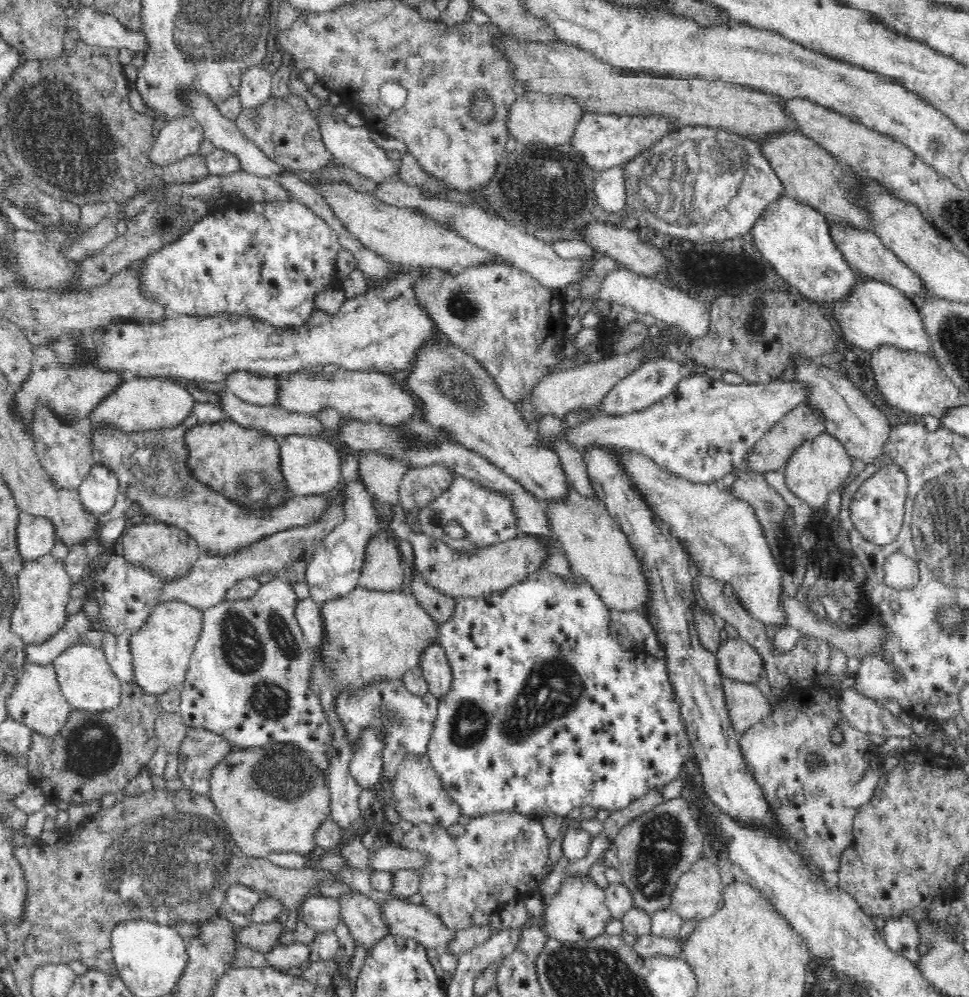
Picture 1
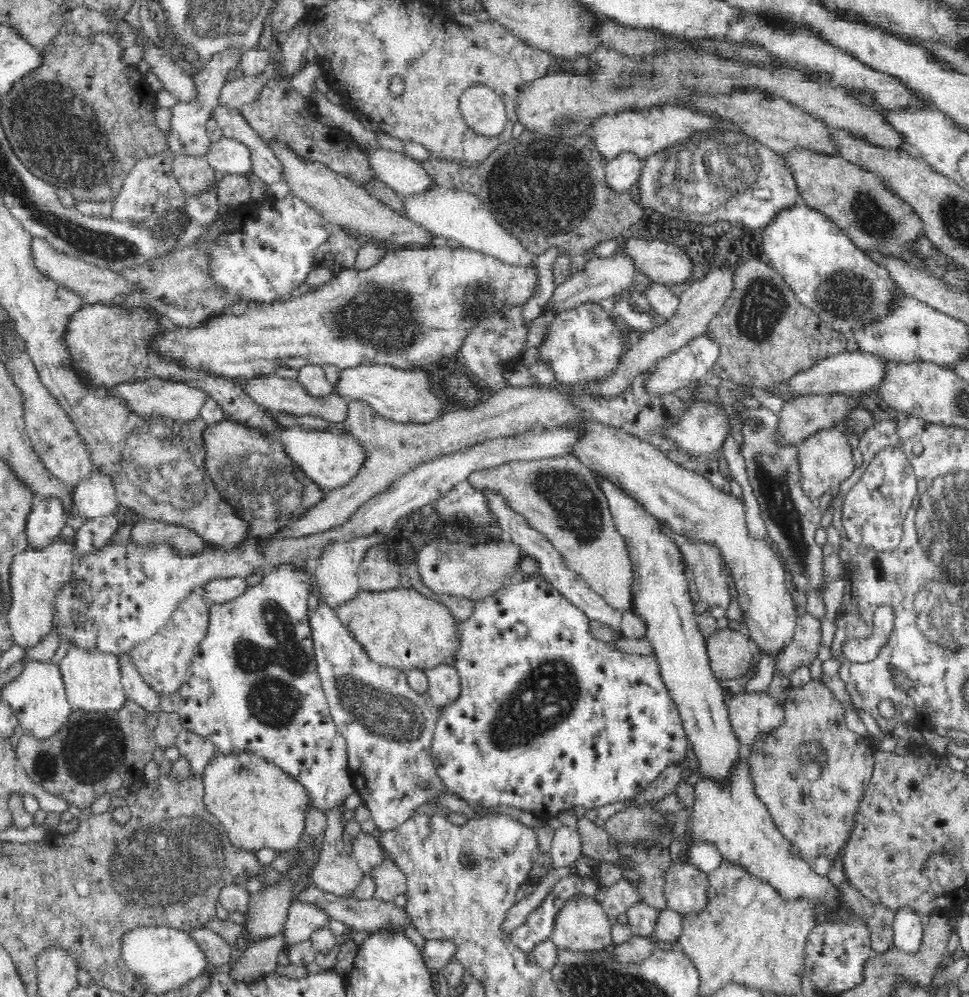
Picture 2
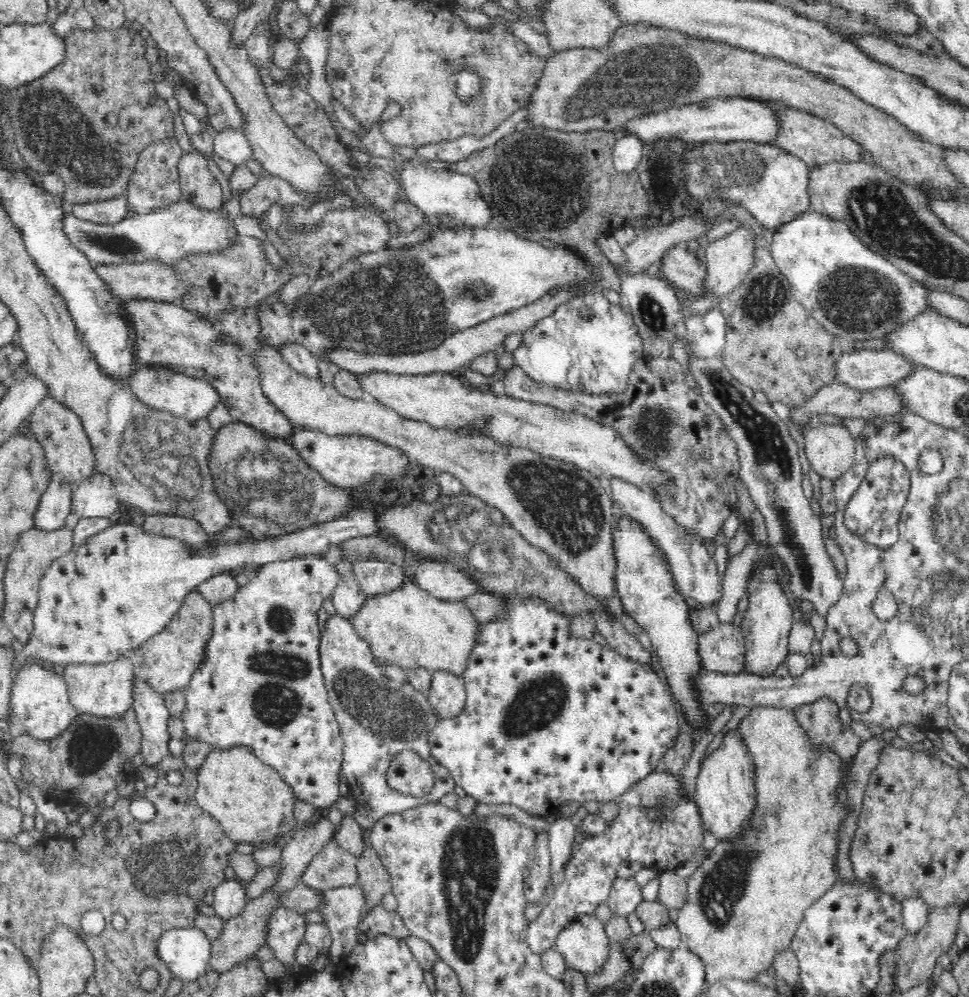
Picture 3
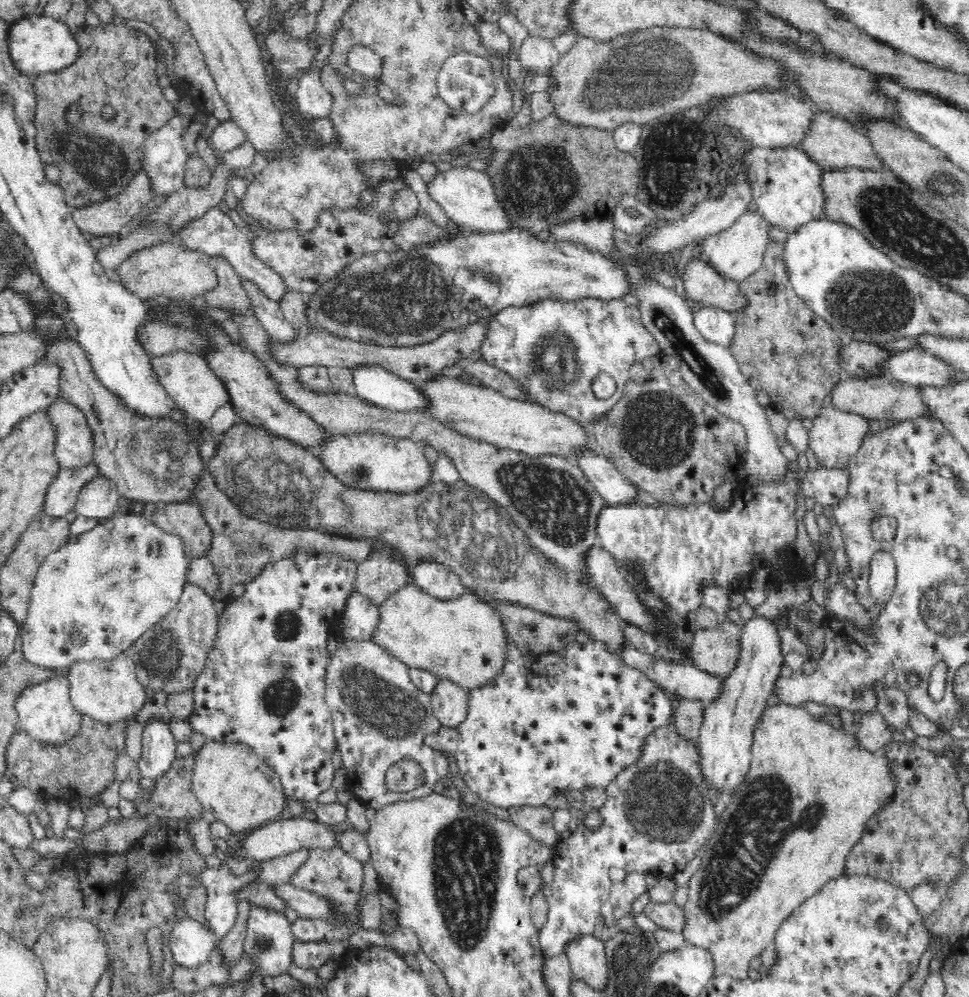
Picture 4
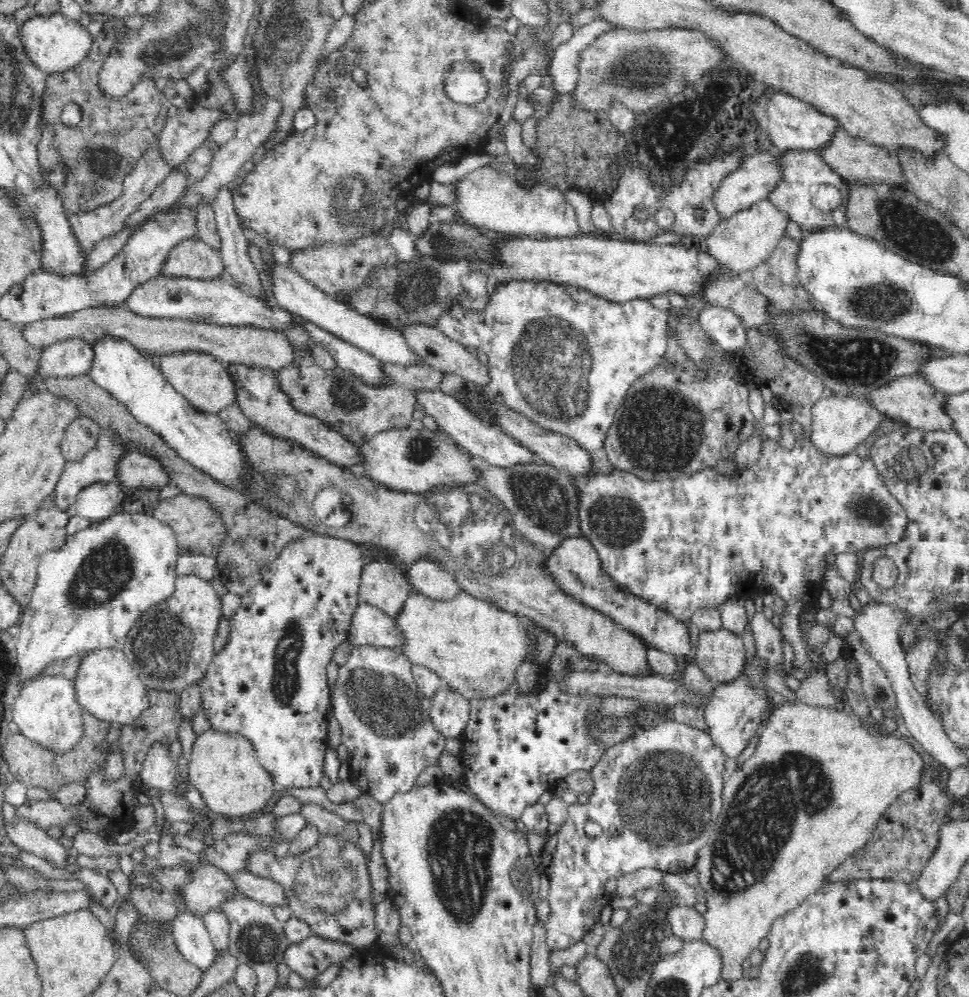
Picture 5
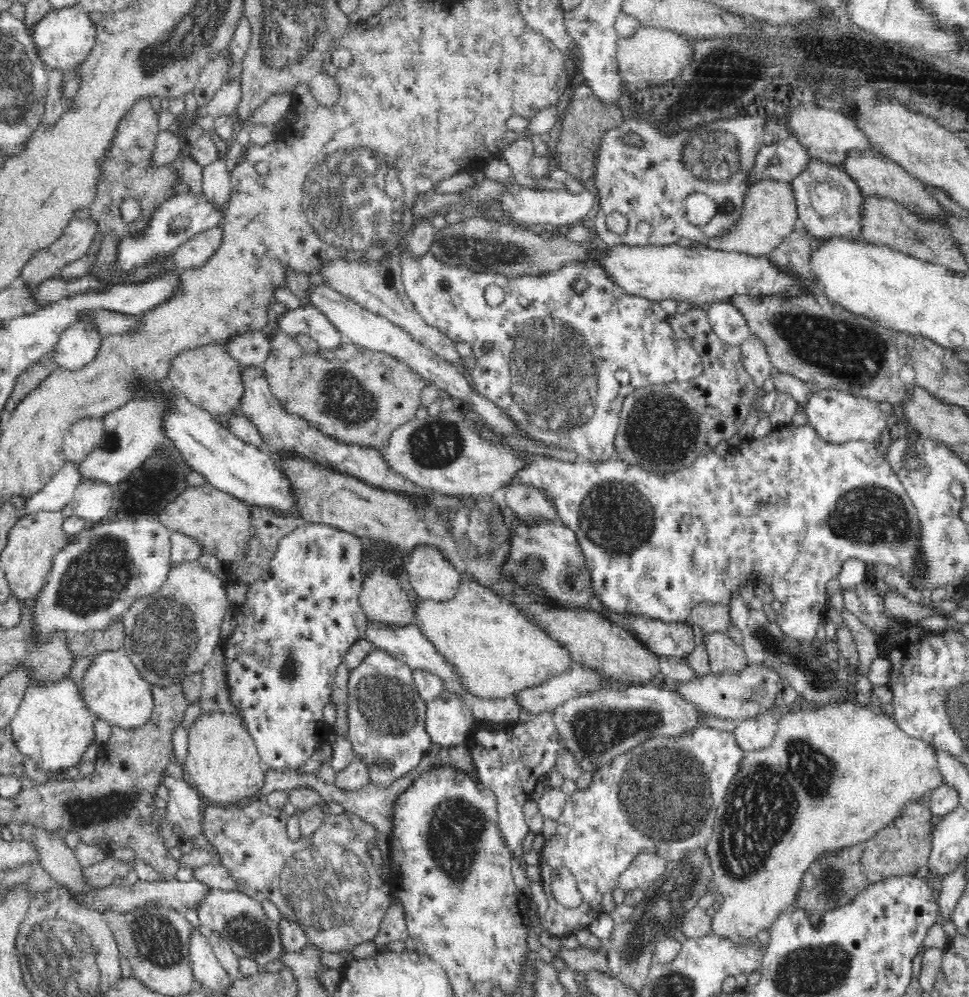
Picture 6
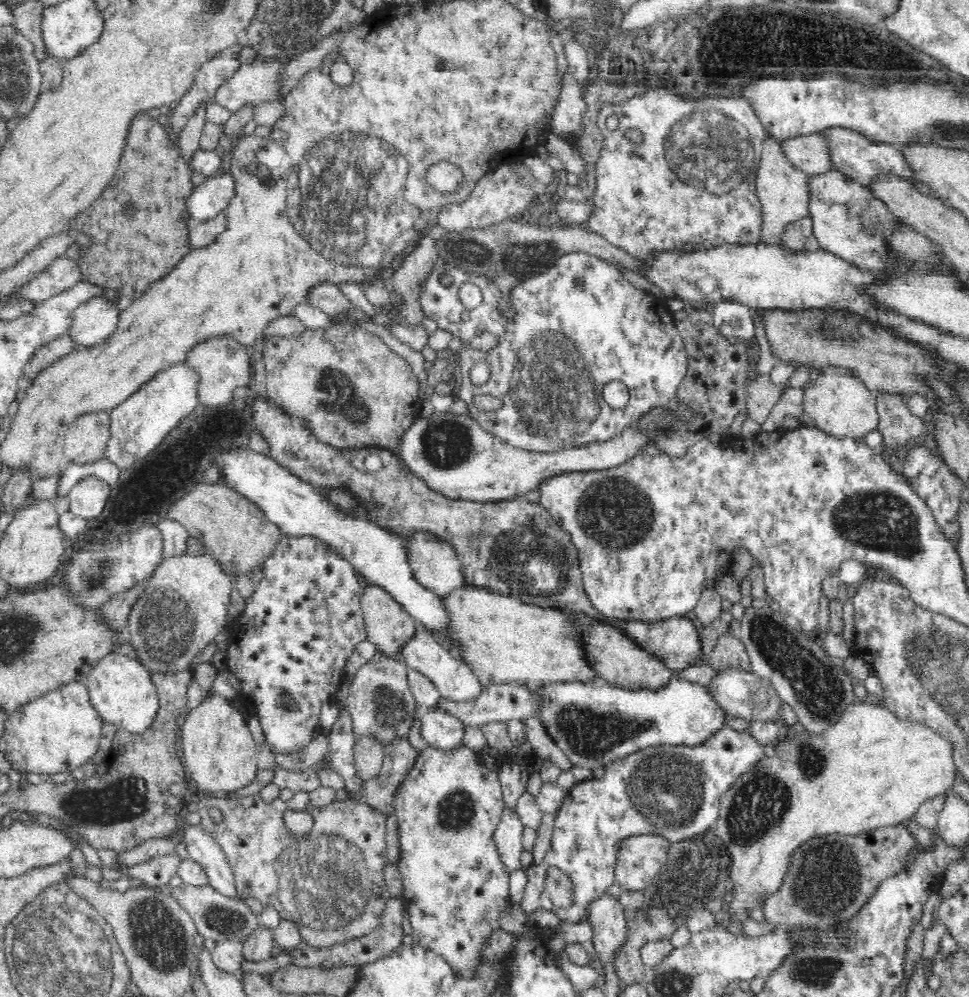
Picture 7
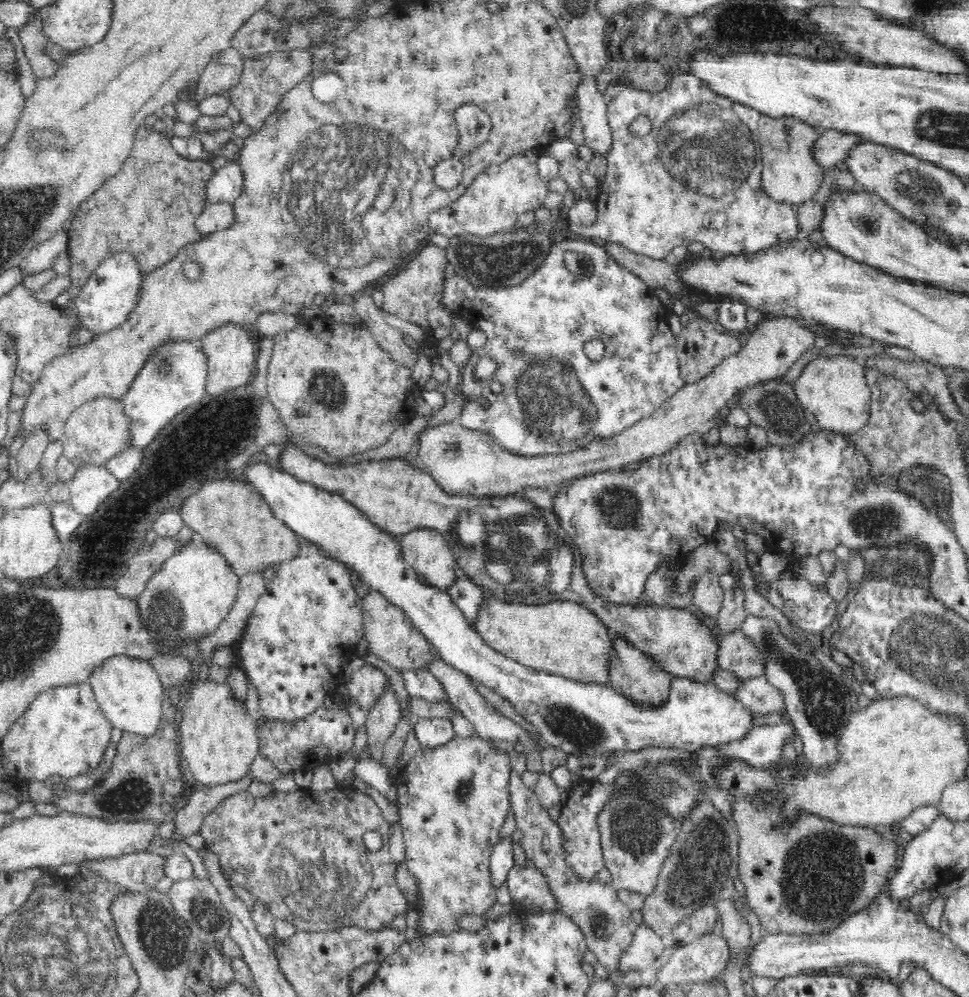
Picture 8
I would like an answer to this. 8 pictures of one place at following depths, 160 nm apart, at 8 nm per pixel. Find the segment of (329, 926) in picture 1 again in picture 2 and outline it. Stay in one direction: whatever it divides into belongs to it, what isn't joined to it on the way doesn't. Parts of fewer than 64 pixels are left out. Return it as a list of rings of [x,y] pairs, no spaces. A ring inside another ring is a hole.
[[[293,902],[283,920],[283,949],[287,952],[292,946],[308,940],[311,932],[328,926],[328,921],[329,916],[321,908],[305,902]]]

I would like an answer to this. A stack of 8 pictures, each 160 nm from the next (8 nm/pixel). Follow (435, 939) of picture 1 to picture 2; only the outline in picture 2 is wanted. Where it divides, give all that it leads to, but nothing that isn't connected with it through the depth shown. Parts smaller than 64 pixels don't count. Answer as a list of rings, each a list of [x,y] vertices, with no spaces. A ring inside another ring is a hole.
[[[316,885],[306,886],[304,890],[298,892],[297,900],[306,904],[313,904],[316,908],[321,908],[329,916],[329,921],[338,920],[344,922],[348,926],[354,928],[357,932],[376,932],[382,928],[392,928],[396,925],[406,923],[406,926],[411,926],[409,916],[405,913],[402,906],[397,906],[393,902],[382,902],[381,900],[356,900],[352,897],[343,897],[332,894],[328,891],[316,887]]]

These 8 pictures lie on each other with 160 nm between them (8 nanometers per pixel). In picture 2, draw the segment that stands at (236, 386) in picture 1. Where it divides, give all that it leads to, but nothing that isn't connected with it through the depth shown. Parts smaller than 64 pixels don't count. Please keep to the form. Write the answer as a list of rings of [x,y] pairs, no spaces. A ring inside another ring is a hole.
[[[277,374],[248,379],[248,382],[244,384],[244,388],[256,403],[261,404],[270,411],[280,412],[281,414],[293,416],[293,418],[311,416],[328,424],[345,424],[346,418],[348,418],[348,400],[344,399],[335,388],[325,395],[314,396],[306,391],[300,381],[280,377]]]

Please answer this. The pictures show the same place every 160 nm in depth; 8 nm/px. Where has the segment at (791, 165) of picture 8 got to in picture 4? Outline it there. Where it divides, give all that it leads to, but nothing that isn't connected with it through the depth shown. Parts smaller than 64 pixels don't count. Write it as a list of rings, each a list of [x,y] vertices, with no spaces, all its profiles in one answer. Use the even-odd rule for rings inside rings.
[[[748,210],[727,230],[712,234],[700,241],[706,262],[719,274],[738,283],[743,282],[757,272],[764,262],[764,256],[770,243],[770,226],[766,218],[756,210]]]

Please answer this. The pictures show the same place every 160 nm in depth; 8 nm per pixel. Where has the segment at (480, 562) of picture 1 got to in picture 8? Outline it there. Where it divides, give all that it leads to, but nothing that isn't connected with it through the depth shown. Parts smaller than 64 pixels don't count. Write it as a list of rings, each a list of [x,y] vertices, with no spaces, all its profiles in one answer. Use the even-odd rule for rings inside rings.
[[[416,529],[403,535],[401,554],[416,573],[431,585],[446,590],[457,577],[457,559],[449,541],[436,529]]]

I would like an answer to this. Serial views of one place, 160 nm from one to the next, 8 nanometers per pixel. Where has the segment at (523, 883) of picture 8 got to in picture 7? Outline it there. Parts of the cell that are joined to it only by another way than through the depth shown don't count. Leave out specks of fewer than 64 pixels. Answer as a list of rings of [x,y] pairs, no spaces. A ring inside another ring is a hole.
[[[725,727],[705,744],[695,748],[658,746],[620,759],[607,766],[604,774],[598,774],[592,779],[577,782],[567,793],[561,807],[556,812],[554,835],[551,846],[539,866],[530,865],[527,868],[526,886],[522,892],[520,908],[530,914],[540,908],[550,910],[560,919],[575,921],[584,918],[587,904],[597,896],[606,893],[606,888],[614,882],[616,862],[615,844],[623,837],[636,836],[638,833],[657,833],[676,842],[686,838],[704,834],[716,825],[720,797],[730,790],[730,787],[746,772],[765,760],[772,752],[778,740],[772,745],[763,745],[750,732],[732,730]],[[550,866],[555,866],[569,878],[571,884],[571,903],[568,908],[553,906],[546,892],[546,874]]]

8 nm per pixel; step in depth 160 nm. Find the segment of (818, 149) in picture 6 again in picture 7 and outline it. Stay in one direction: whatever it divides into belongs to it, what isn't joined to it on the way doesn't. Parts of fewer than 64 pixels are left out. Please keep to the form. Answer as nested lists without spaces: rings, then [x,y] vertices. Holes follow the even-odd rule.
[[[830,128],[824,133],[826,133],[826,139],[830,141],[830,155],[832,155],[835,168],[850,180],[870,187],[874,184],[874,180],[880,176],[895,176],[904,182],[913,184],[922,194],[934,196],[930,187],[918,179],[917,173],[914,172],[910,161],[906,159],[902,150],[895,145],[872,142],[858,132],[847,128]]]

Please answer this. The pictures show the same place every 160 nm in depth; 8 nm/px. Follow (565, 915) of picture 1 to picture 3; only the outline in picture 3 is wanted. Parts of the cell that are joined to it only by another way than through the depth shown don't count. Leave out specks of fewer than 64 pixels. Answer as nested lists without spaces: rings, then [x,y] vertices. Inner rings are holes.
[[[582,916],[562,930],[554,948],[565,958],[570,969],[584,977],[600,973],[609,959],[613,943],[604,924],[596,916]]]

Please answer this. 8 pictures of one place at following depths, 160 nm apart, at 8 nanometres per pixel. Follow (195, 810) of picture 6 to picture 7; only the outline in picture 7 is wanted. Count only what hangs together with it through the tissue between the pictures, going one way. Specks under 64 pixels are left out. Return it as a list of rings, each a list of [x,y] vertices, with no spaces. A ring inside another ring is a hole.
[[[190,826],[183,842],[188,850],[190,861],[198,863],[207,874],[207,882],[218,894],[226,898],[244,900],[246,896],[238,892],[238,881],[231,872],[230,863],[216,841],[200,826]]]

